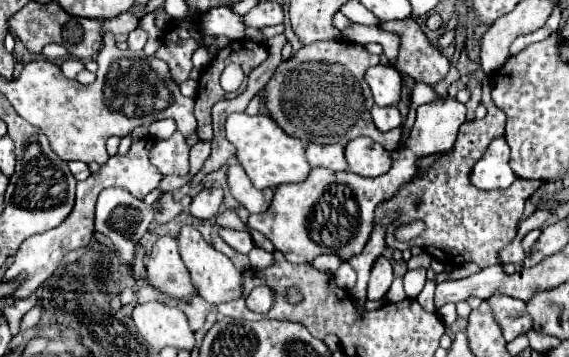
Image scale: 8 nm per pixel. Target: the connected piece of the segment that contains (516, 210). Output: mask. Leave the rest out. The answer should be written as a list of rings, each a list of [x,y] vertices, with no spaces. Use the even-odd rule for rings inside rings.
[[[483,79],[483,105],[487,107],[487,117],[481,121],[467,121],[457,135],[457,141],[453,149],[445,155],[441,155],[427,173],[421,169],[421,173],[415,177],[415,181],[403,185],[399,191],[399,197],[395,201],[387,201],[379,205],[375,213],[375,223],[379,223],[379,217],[391,209],[391,205],[403,205],[403,217],[387,229],[387,247],[405,251],[407,247],[421,247],[425,253],[441,261],[443,265],[455,269],[465,261],[477,263],[481,269],[499,265],[499,251],[515,239],[519,219],[523,215],[525,201],[543,185],[543,181],[523,181],[517,179],[513,187],[507,187],[505,191],[481,191],[475,189],[469,181],[473,165],[481,159],[485,153],[489,141],[495,137],[495,125],[505,125],[505,115],[501,109],[497,109],[491,101],[491,79]],[[413,221],[423,221],[425,231],[411,239],[411,241],[397,241],[395,231],[401,225],[409,225]]]

